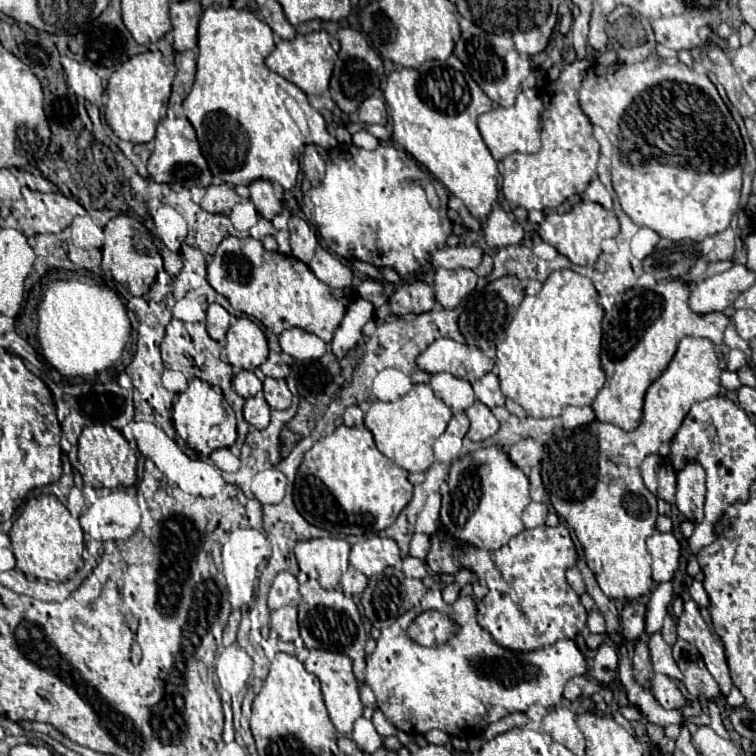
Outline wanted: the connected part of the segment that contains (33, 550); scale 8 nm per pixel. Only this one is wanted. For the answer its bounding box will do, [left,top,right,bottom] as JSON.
[10,495,84,581]

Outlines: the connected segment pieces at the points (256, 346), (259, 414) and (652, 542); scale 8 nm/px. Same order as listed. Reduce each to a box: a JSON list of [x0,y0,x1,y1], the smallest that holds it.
[[226,317,268,371],[244,393,270,429],[648,531,680,583]]

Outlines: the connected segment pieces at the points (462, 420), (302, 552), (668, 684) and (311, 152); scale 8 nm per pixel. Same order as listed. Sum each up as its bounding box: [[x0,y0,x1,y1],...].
[[446,413,470,445],[294,537,350,589],[652,675,686,709],[302,145,324,187]]

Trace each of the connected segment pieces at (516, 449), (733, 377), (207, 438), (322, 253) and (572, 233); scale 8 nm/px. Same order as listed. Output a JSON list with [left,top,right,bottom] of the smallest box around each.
[[508,439,542,469],[720,369,742,391],[172,379,236,459],[308,247,352,289],[540,201,620,265]]

